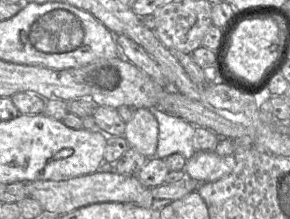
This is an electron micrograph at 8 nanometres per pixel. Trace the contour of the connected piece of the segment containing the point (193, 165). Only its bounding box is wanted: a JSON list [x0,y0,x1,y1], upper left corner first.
[184,151,235,183]

